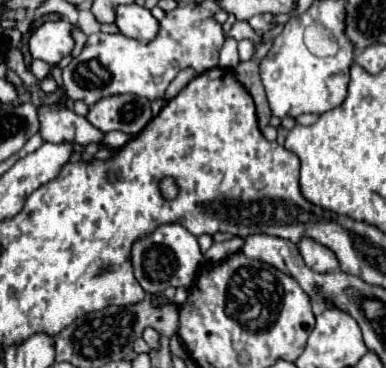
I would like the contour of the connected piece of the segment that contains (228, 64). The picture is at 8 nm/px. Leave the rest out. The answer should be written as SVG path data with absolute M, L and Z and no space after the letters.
M226 37L219 55L221 68L235 68L239 64L237 41L232 37Z

